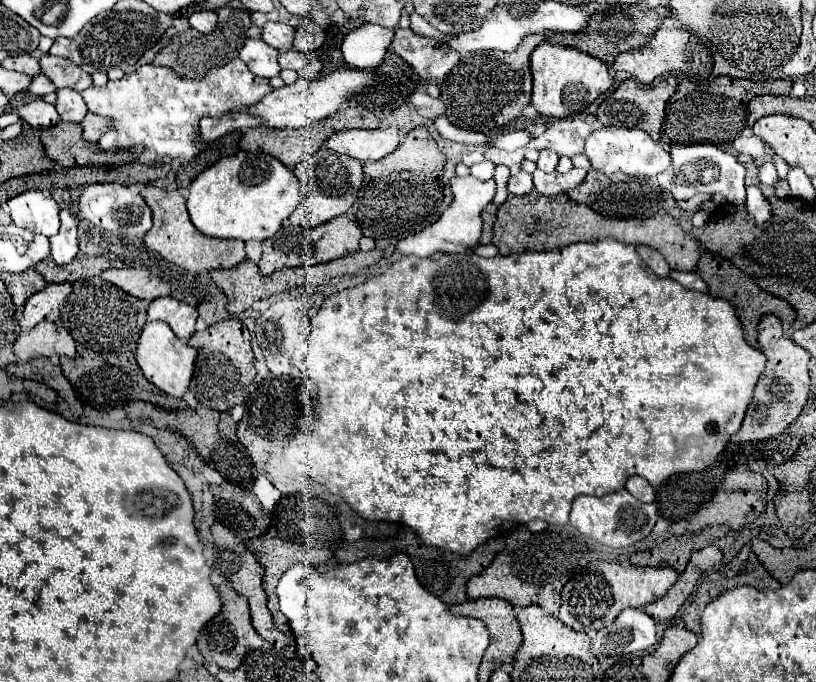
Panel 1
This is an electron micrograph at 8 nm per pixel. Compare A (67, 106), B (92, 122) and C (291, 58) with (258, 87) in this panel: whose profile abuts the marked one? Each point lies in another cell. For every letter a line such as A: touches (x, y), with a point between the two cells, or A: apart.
A: touches (84, 101)
B: touches (105, 119)
C: apart

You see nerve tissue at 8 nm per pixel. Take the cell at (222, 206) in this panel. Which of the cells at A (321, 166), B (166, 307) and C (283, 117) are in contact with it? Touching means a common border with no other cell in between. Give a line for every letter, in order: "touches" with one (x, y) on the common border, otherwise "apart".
A: touches (301, 194)
B: apart
C: apart

